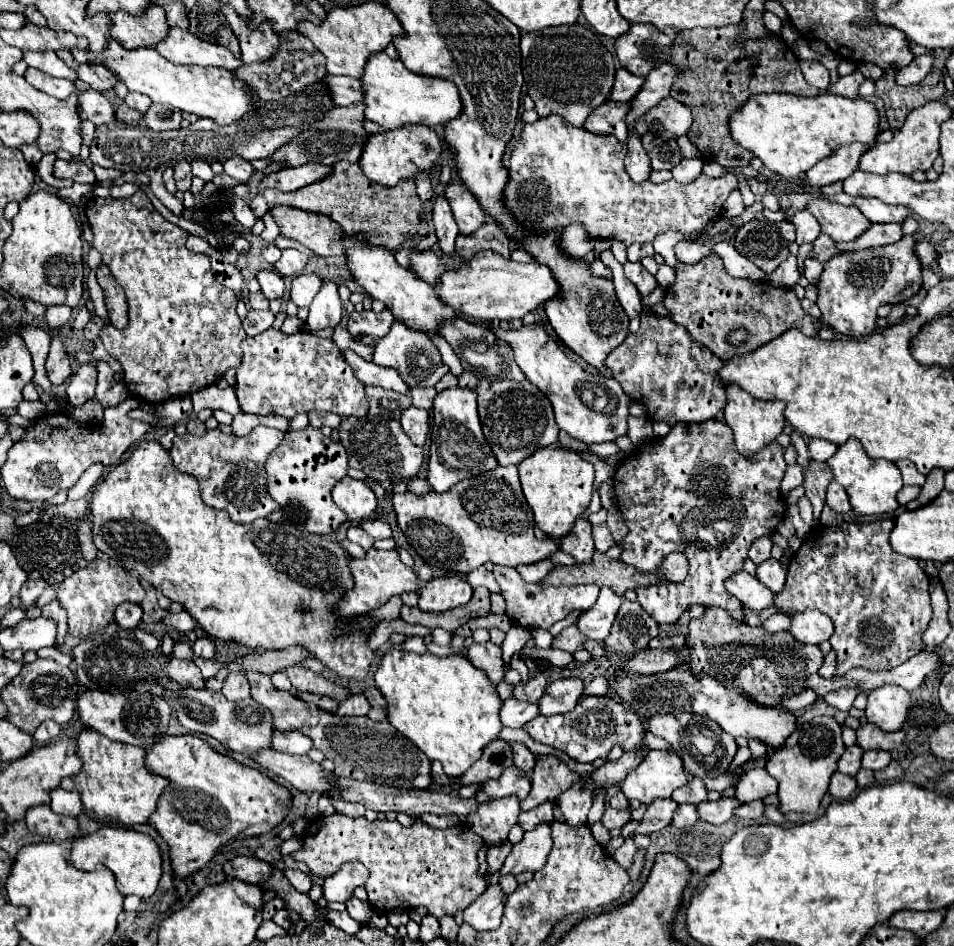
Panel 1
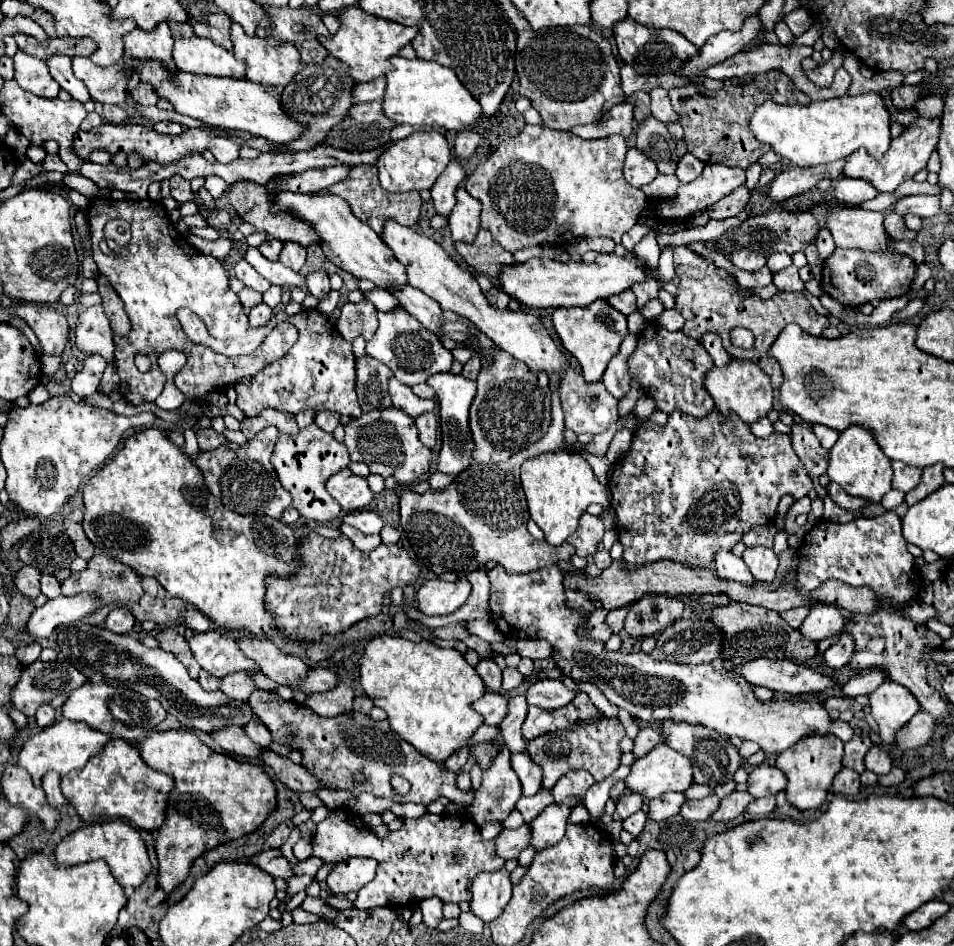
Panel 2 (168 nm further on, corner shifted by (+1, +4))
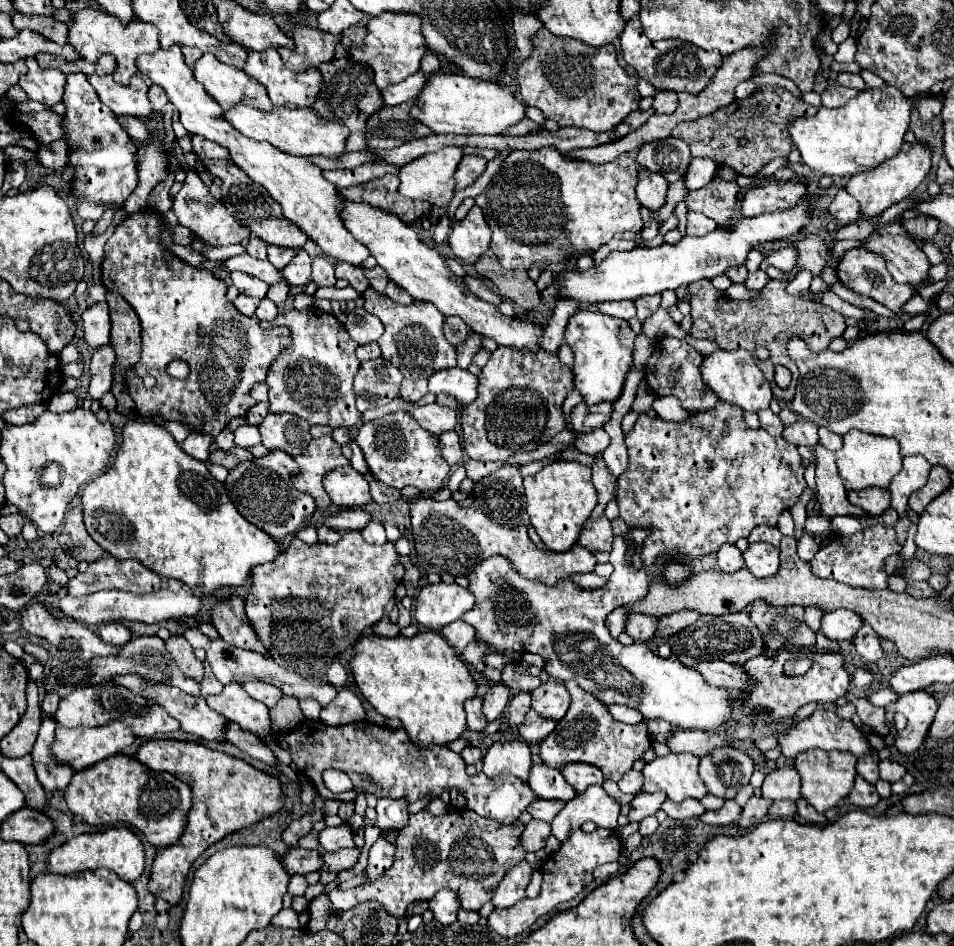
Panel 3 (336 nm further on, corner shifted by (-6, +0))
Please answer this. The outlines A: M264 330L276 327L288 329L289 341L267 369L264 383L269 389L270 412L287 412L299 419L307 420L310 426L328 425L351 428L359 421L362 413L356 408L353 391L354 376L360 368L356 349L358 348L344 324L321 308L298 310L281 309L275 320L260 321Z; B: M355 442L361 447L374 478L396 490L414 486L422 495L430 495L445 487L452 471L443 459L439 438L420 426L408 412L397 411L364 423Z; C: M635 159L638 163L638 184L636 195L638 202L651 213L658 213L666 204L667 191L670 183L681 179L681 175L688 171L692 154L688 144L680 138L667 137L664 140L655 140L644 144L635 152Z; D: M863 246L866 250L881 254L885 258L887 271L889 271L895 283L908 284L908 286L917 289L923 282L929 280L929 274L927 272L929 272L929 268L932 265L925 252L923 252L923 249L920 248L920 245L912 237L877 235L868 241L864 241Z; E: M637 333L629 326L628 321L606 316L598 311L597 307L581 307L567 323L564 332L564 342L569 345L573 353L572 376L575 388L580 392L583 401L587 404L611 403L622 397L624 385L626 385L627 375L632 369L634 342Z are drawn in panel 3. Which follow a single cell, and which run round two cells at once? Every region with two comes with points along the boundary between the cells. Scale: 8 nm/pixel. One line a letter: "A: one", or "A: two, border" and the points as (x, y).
A: one
B: one
C: two, border (639, 169), (656, 171), (669, 183)
D: one
E: one

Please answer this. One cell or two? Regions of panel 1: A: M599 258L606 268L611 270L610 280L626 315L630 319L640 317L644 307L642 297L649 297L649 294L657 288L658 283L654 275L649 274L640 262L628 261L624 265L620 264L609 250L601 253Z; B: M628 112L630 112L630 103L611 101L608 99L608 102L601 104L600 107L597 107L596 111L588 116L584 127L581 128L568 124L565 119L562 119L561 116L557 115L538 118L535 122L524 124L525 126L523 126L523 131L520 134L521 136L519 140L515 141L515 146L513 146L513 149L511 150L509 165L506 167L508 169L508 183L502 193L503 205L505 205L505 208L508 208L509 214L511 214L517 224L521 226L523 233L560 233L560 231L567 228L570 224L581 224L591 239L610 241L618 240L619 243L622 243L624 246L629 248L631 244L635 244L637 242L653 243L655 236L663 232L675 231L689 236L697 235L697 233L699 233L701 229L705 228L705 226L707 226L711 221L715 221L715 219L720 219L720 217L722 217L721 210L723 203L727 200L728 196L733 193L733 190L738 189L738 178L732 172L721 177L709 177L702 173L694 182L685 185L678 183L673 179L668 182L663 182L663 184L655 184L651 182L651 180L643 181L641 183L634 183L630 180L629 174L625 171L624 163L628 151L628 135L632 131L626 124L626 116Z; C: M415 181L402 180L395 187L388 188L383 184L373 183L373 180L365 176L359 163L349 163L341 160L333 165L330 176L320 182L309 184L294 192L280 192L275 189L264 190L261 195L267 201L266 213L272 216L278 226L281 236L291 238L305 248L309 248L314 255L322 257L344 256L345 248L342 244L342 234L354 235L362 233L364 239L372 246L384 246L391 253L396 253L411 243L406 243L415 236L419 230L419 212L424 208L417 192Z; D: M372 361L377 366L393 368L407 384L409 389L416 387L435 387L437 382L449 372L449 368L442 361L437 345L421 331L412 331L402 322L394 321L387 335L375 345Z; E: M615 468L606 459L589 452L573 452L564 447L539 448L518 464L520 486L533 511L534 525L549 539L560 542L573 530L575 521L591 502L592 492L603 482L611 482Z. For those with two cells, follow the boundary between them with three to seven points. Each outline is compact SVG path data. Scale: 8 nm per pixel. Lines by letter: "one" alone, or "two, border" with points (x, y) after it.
A: two, border (624, 265), (624, 275), (636, 288), (641, 297)
B: two, border (583, 127), (592, 133), (612, 135), (626, 143)
C: two, border (268, 205), (286, 204), (314, 213), (328, 215), (344, 232)
D: one
E: two, border (578, 452), (593, 466), (594, 489)

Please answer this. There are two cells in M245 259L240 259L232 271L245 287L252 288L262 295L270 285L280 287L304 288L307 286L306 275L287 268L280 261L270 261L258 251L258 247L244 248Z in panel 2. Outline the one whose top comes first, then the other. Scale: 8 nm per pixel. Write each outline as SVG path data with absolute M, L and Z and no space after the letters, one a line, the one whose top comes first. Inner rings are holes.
M258 247L244 248L244 256L248 264L251 264L265 280L269 280L271 285L301 289L307 286L305 274L294 272L294 270L281 264L280 261L267 260L267 258L258 251Z
M240 259L240 261L234 265L232 271L235 272L236 278L241 280L247 288L252 288L252 290L262 293L262 295L270 289L271 282L265 280L263 276L258 274L254 267L248 264L246 259Z

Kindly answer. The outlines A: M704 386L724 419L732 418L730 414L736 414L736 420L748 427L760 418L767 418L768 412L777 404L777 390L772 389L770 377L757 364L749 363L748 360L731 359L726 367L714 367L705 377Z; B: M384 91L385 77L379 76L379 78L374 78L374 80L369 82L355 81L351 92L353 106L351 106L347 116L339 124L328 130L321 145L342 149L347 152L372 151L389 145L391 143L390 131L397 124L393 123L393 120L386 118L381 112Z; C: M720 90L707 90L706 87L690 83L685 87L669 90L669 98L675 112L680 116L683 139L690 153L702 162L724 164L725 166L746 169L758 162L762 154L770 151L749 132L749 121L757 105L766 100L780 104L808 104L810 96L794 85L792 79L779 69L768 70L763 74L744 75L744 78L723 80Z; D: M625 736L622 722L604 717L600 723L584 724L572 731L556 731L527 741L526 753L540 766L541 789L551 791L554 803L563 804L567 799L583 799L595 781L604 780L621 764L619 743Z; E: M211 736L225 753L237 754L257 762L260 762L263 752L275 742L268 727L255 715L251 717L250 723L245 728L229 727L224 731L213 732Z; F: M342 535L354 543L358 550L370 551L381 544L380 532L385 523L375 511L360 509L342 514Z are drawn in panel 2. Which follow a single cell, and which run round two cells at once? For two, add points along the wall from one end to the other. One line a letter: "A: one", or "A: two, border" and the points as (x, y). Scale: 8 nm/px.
A: one
B: two, border (381, 99), (367, 101), (353, 104)
C: one
D: two, border (595, 780), (587, 771), (571, 770), (562, 776), (551, 790)
E: two, border (245, 728), (244, 730), (247, 735), (266, 749)
F: two, border (344, 523), (348, 523), (366, 534), (379, 535)

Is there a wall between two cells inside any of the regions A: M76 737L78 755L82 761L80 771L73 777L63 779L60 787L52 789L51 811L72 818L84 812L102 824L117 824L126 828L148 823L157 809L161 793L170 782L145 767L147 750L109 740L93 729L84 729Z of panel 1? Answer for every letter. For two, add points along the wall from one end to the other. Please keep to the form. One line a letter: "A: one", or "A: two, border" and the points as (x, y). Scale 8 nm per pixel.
A: two, border (59, 787), (75, 791), (80, 796), (81, 809), (83, 811)

